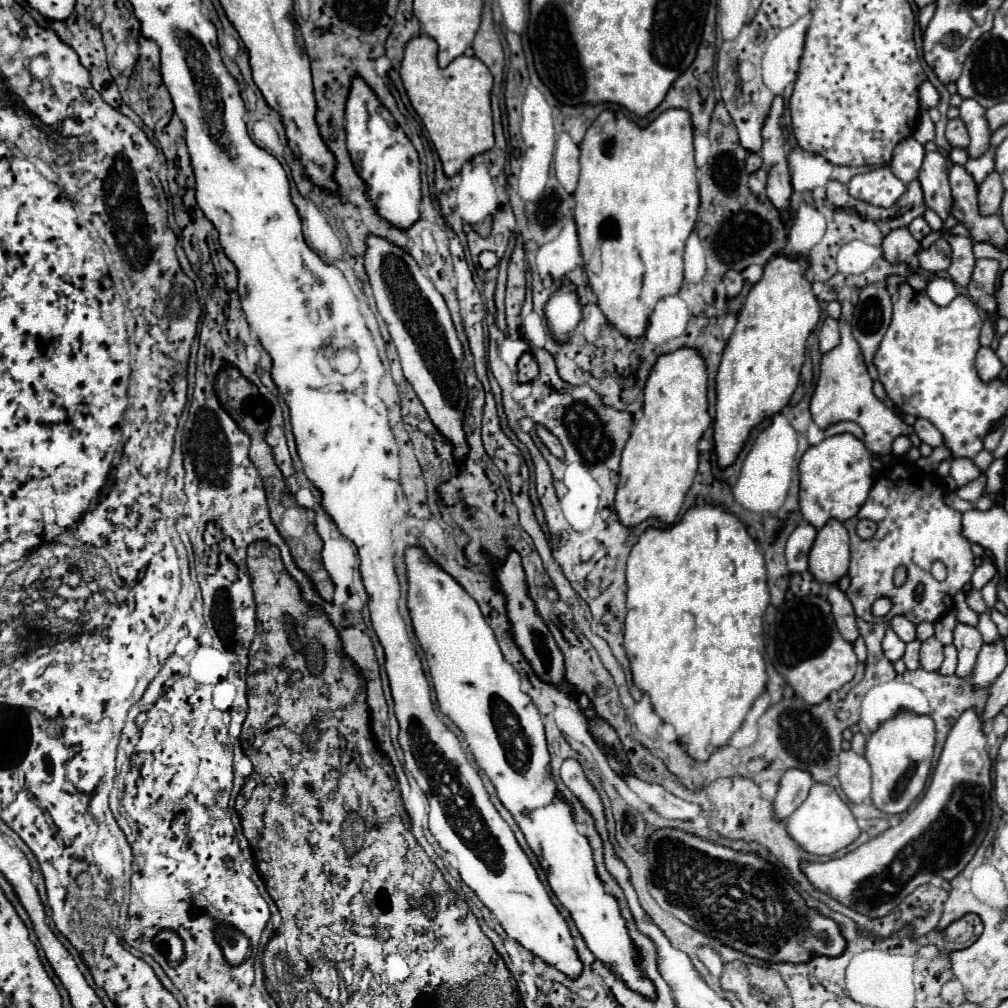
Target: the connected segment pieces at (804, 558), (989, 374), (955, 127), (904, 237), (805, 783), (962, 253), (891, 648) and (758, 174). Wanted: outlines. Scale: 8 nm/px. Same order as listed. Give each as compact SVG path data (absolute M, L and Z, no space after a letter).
M800 523L786 541L786 561L792 573L802 573L808 569L808 553L816 539L816 527L810 523Z
M980 347L978 353L976 353L976 369L978 369L978 375L984 379L984 381L990 381L990 379L996 379L1002 371L1002 363L996 355L996 351L992 351L990 347Z
M960 117L948 121L948 127L946 127L946 139L950 141L952 147L968 147L970 137L968 137L966 125L964 125L964 121L962 121Z
M902 227L886 235L886 239L882 241L882 249L884 257L890 263L902 263L918 253L918 241L912 237L912 233L906 227Z
M788 769L780 779L780 789L774 799L774 811L780 819L792 815L796 807L808 797L808 791L812 787L814 779L808 775L808 771L800 769Z
M946 235L946 239L952 247L952 265L950 265L948 273L956 285L966 287L972 277L972 271L974 271L972 241L968 237L960 237L960 235Z
M888 627L886 637L884 637L884 641L882 641L884 655L886 655L890 661L896 661L896 659L900 659L900 657L904 655L904 647L906 647L906 643Z
M760 167L758 171L754 171L752 175L750 175L750 181L748 181L748 185L750 185L750 191L754 193L754 195L758 195L758 193L762 193L764 189L766 189L766 169L764 167Z

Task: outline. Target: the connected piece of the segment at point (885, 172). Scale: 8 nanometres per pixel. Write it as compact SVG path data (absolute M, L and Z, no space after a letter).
M888 165L852 177L848 183L850 195L876 207L890 207L906 191L906 185L892 173Z

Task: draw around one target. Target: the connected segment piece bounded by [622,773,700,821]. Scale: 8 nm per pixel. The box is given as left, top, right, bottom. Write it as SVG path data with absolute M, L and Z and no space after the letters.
M628 773L628 775L622 775L624 783L644 801L648 803L658 815L662 817L668 817L668 819L682 819L682 821L688 821L688 819L694 819L700 815L700 807L696 803L688 803L672 793L668 793L662 785L658 783L648 783L648 781L642 781L638 779L636 775Z

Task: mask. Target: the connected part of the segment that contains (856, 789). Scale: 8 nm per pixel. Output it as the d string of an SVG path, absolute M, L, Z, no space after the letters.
M852 749L838 755L840 769L838 779L840 787L852 803L862 803L870 795L870 767L862 755L856 755Z

